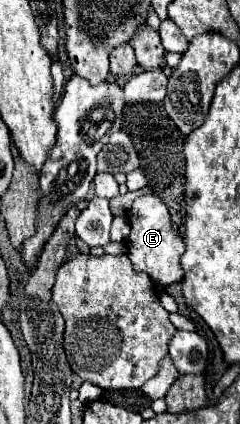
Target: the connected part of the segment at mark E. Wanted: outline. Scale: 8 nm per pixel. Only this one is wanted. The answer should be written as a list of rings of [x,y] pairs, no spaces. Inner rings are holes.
[[[154,193],[138,197],[128,211],[128,223],[132,231],[126,239],[126,247],[134,269],[146,273],[154,283],[160,283],[160,285],[172,285],[182,281],[184,271],[180,267],[180,255],[184,253],[184,239],[172,227],[166,203]]]

